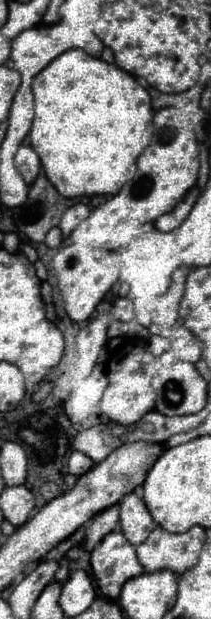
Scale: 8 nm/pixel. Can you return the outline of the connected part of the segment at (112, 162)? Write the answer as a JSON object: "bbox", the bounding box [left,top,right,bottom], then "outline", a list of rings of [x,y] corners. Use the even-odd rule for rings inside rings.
{"bbox":[29,48,153,198],"outline":[[[75,48],[63,52],[47,68],[33,78],[35,118],[29,132],[31,146],[39,154],[43,172],[65,198],[77,196],[115,196],[123,184],[135,176],[139,154],[151,144],[153,108],[149,92],[125,70],[91,58],[87,52]]]}

